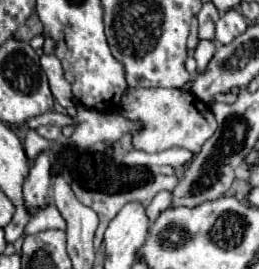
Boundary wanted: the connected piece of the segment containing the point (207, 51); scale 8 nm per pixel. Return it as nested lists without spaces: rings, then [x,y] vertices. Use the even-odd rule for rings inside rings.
[[[199,41],[197,49],[195,49],[195,61],[197,61],[197,73],[205,73],[211,57],[215,53],[215,45],[213,41]]]

